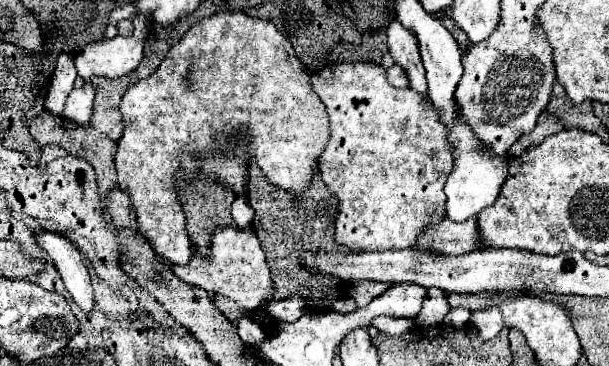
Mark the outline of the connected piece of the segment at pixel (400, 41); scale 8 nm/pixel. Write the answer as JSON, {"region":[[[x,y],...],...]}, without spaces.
{"region":[[[392,21],[388,31],[388,49],[394,57],[394,63],[406,69],[408,79],[410,79],[410,89],[428,95],[426,93],[426,79],[424,79],[424,67],[420,59],[420,49],[418,49],[418,39],[410,29],[406,29],[400,21]]]}

